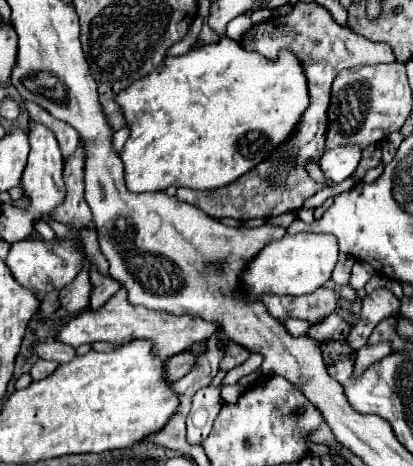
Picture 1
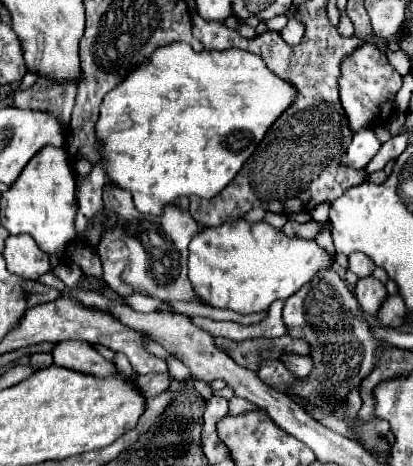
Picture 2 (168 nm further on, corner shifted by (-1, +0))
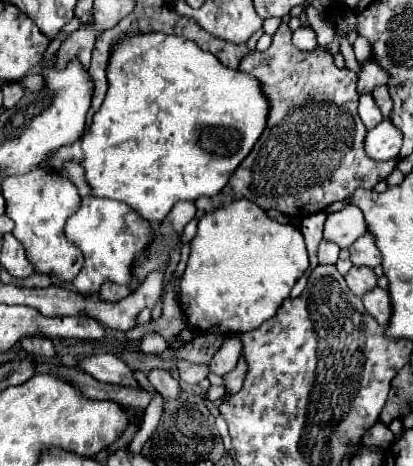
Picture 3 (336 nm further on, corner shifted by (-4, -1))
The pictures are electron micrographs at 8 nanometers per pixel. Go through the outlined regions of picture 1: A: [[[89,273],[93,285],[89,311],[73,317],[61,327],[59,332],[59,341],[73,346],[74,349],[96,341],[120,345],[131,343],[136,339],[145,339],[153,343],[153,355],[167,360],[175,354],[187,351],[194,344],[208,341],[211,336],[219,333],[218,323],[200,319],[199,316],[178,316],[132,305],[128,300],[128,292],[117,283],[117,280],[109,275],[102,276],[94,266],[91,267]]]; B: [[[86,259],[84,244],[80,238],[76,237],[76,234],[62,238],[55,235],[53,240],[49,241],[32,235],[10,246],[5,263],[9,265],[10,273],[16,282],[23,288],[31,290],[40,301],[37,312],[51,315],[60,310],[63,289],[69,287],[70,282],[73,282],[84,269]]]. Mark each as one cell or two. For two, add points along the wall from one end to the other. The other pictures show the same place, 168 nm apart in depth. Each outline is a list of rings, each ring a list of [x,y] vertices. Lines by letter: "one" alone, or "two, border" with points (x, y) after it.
A: two, border (121, 289), (118, 289), (98, 308), (90, 309)
B: one

